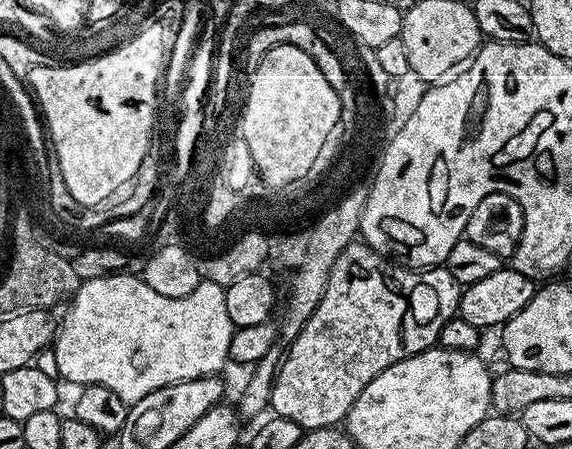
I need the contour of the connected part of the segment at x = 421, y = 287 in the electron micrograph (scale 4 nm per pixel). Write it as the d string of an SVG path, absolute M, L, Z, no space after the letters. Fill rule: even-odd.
M354 242L347 245L343 250L343 254L339 254L339 258L335 258L335 266L331 266L331 278L327 278L327 290L323 294L319 306L315 306L315 314L311 314L311 318L307 318L307 326L303 326L300 334L288 345L289 352L287 348L284 353L277 369L277 374L273 378L273 389L269 399L269 408L272 415L291 418L291 422L295 422L303 430L332 428L340 425L344 421L345 415L351 410L355 398L359 398L359 394L363 394L366 386L376 376L383 374L383 370L395 366L395 362L403 362L415 354L426 352L440 341L443 326L447 321L454 319L458 315L462 291L462 285L457 284L455 278L451 278L448 268L444 266L428 268L425 271L403 268L387 257L379 255L374 248L369 247L364 242Z

